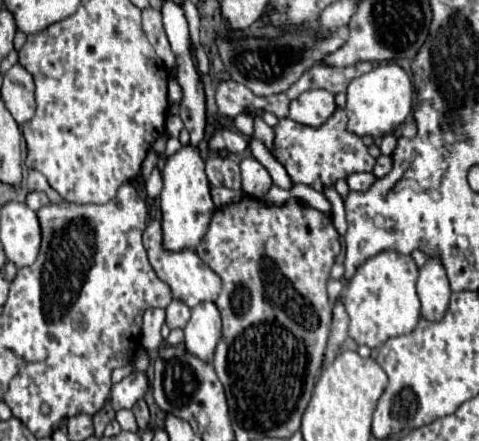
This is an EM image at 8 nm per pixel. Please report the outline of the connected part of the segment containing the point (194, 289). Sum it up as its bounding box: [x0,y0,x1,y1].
[143,222,221,308]

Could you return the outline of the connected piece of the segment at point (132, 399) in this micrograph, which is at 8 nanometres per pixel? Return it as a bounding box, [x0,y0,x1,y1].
[109,370,149,410]

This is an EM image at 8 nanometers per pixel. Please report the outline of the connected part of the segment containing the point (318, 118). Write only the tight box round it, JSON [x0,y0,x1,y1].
[289,90,335,126]

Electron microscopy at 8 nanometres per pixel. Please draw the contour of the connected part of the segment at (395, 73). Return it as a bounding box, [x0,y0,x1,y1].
[347,64,413,142]

